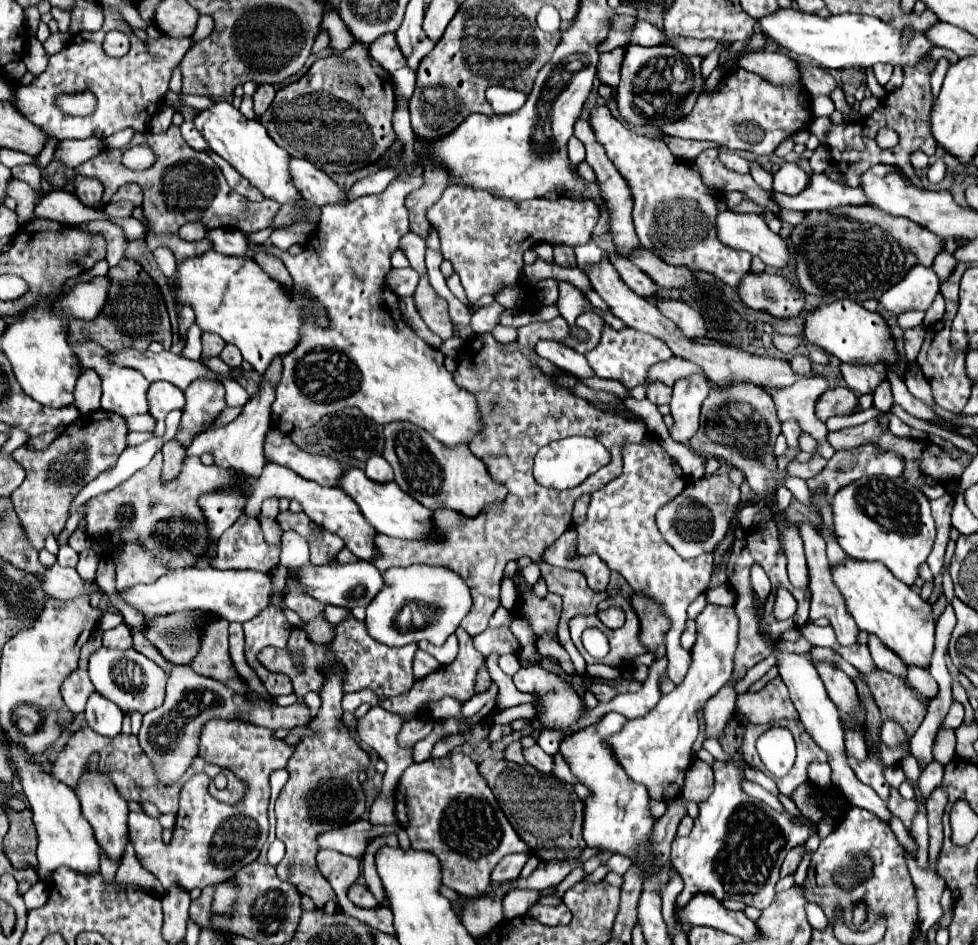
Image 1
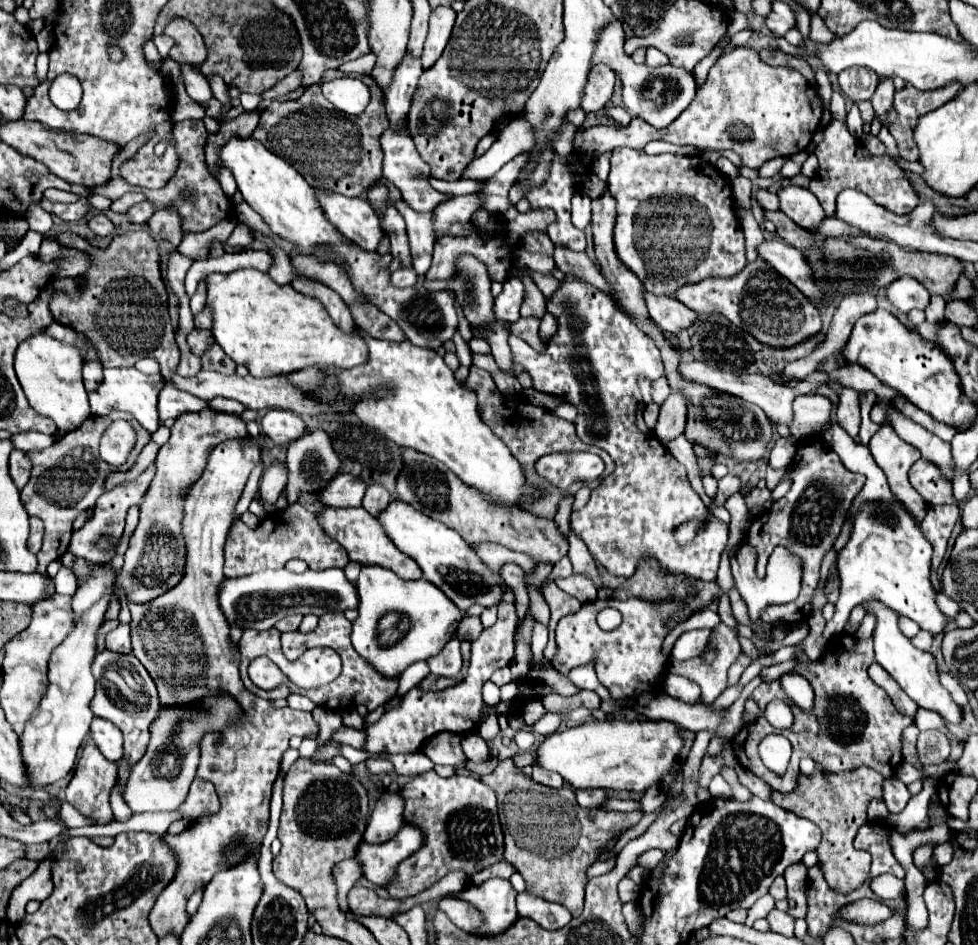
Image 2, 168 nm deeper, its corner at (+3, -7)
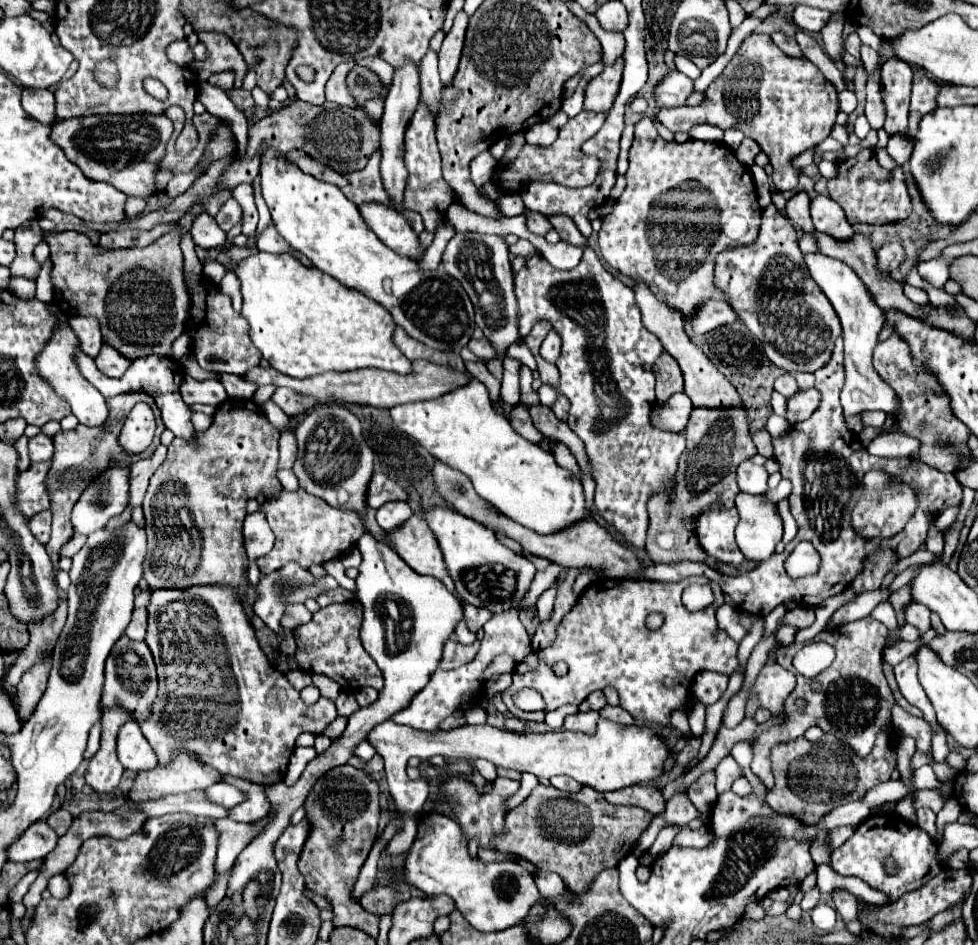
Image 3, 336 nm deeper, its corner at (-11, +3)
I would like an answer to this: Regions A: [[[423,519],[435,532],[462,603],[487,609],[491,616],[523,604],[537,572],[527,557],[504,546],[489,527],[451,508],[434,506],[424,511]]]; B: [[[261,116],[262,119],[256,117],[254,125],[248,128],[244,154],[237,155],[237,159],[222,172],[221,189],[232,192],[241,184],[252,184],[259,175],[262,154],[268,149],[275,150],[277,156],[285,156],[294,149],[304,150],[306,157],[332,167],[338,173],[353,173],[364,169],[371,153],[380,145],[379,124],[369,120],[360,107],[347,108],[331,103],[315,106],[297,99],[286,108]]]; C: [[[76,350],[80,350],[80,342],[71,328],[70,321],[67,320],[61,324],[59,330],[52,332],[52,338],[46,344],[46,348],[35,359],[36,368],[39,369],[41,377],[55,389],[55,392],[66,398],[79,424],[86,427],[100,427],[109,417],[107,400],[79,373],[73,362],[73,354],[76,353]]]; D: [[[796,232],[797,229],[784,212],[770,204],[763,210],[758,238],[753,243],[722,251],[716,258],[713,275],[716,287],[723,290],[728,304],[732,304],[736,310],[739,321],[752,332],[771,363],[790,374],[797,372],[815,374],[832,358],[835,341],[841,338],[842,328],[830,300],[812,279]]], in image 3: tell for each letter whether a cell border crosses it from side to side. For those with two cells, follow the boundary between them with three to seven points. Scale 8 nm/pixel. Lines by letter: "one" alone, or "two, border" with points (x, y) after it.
A: one
B: one
C: one
D: one

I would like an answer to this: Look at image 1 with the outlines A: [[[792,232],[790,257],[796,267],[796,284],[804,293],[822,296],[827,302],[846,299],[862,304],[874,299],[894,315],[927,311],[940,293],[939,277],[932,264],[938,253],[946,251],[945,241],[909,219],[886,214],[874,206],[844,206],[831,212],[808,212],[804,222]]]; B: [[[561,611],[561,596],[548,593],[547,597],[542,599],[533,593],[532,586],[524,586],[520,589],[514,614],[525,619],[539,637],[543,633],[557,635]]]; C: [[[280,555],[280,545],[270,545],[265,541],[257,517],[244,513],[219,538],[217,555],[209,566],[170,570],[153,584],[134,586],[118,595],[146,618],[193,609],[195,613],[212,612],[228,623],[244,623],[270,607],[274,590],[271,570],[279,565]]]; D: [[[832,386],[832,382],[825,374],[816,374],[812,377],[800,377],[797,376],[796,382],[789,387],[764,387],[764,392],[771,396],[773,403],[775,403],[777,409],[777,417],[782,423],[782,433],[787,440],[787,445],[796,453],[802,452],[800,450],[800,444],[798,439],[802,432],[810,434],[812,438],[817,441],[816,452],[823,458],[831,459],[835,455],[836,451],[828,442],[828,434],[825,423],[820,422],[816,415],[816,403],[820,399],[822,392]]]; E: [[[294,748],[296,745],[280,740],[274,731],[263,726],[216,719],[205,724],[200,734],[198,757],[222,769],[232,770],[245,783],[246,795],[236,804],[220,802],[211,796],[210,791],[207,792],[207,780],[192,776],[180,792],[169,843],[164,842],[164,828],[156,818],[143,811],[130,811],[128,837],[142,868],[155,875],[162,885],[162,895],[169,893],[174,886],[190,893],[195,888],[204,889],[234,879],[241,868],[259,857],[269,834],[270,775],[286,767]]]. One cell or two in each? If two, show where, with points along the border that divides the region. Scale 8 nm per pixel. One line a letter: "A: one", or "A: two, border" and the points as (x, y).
A: two, border (931, 267), (916, 263), (880, 297), (880, 300)
B: one
C: two, border (209, 565), (219, 569), (257, 569), (270, 573)
D: two, border (781, 422), (792, 419), (802, 431)
E: one

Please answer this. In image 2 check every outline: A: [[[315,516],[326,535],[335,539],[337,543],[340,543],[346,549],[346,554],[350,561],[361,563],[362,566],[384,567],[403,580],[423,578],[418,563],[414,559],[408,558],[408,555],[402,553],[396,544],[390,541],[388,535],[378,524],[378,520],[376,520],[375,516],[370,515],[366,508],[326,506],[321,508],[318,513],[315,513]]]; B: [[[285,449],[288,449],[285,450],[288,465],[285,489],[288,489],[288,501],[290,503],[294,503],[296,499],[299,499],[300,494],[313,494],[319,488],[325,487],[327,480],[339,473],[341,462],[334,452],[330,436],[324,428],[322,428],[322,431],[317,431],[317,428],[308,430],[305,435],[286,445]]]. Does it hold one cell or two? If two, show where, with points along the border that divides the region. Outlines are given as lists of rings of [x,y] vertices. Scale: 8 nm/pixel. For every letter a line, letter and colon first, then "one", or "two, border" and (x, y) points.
A: one
B: one

